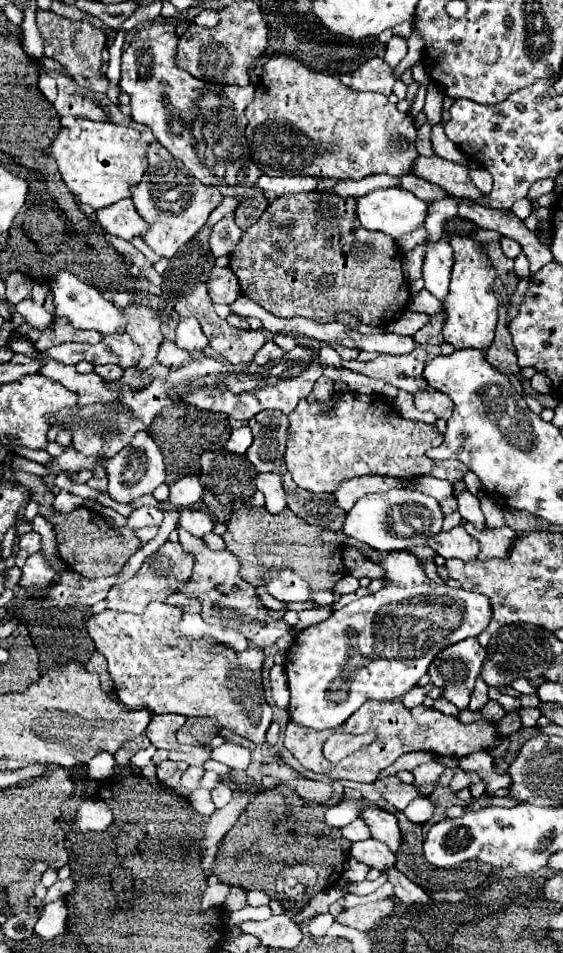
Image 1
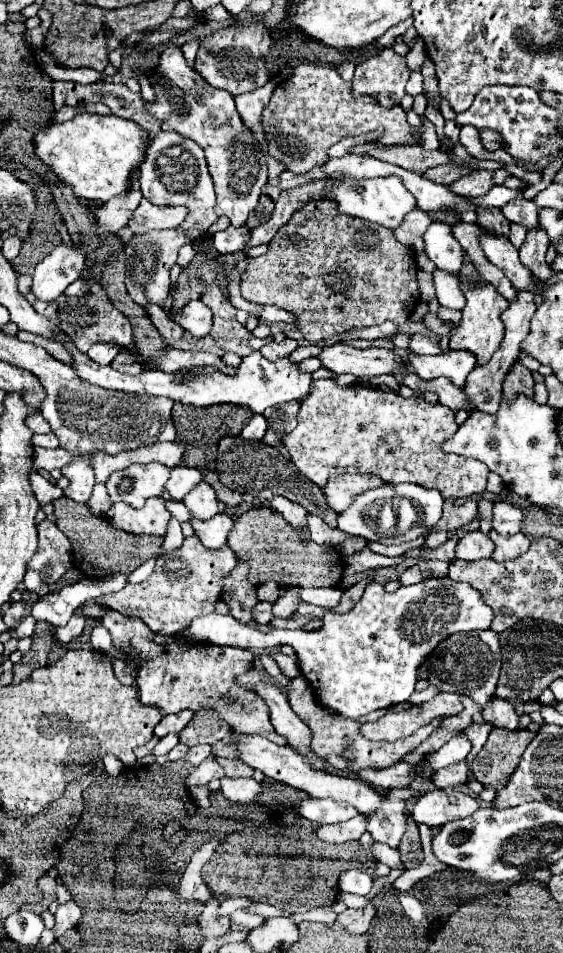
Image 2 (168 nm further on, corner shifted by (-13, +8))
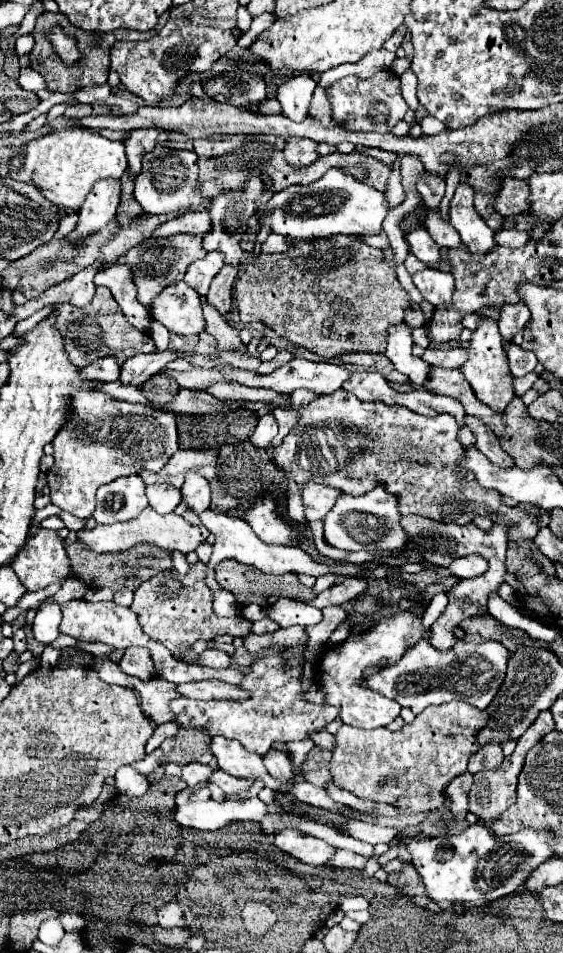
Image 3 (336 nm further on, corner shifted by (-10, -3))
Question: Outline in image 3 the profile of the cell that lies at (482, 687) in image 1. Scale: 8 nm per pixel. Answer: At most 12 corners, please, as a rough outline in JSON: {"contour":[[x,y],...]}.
{"contour":[[497,743],[481,745],[467,771],[501,767],[505,759]]}

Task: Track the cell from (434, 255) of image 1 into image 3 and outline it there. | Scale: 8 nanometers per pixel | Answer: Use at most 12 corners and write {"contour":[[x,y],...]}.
{"contour":[[421,225],[405,235],[411,253],[431,269],[439,245]]}

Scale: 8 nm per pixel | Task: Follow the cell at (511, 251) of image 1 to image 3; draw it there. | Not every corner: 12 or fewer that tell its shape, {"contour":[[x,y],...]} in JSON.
{"contour":[[515,229],[495,233],[495,243],[505,247],[523,247],[529,233]]}

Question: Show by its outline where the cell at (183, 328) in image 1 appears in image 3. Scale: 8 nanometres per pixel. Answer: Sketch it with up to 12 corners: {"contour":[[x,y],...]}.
{"contour":[[185,281],[163,289],[151,315],[177,335],[205,329],[201,297]]}

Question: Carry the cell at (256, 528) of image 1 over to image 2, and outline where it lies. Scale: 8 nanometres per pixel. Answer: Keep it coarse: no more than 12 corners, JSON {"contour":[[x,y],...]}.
{"contour":[[274,508],[242,514],[228,546],[250,582],[338,586],[334,546]]}

